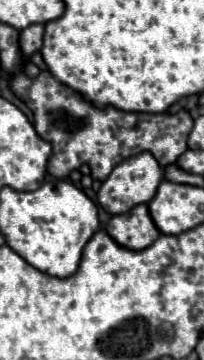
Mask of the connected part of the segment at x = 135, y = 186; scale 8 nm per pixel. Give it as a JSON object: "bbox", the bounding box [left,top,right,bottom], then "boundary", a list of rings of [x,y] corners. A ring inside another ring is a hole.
{"bbox":[98,154,162,214],"boundary":[[[136,154],[136,158],[126,158],[112,170],[112,174],[102,182],[98,190],[98,202],[100,206],[110,214],[124,214],[132,206],[150,202],[158,190],[158,184],[162,182],[162,166],[152,158],[152,154]]]}

